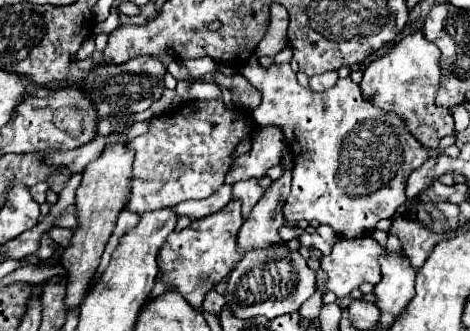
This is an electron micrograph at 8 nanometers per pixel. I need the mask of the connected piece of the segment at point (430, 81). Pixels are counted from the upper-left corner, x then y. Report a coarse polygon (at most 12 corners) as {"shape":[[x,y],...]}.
{"shape":[[420,31],[372,61],[362,95],[438,149],[440,49]]}

